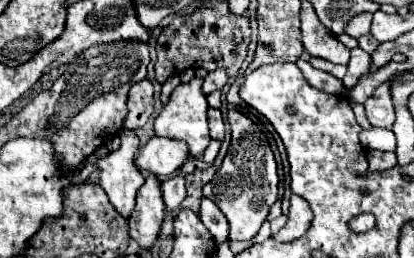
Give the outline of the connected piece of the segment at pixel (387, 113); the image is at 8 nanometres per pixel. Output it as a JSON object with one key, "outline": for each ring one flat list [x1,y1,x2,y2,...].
{"outline":[[381,84,379,88,375,88,365,102,364,108,366,116,373,126,391,128,395,122,395,112,393,112,393,104,391,104,389,84]]}

